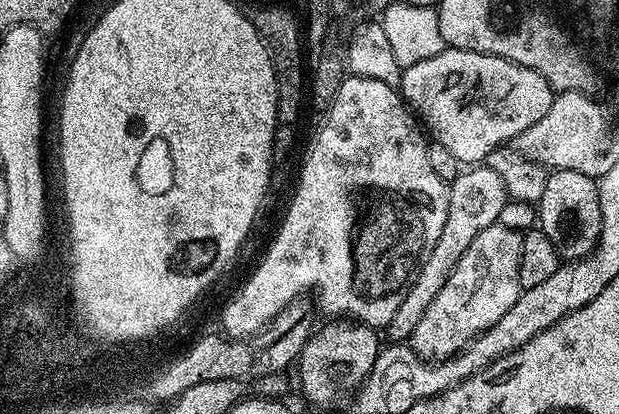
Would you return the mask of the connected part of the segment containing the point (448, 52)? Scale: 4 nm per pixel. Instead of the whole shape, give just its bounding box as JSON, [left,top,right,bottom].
[401,47,553,163]

